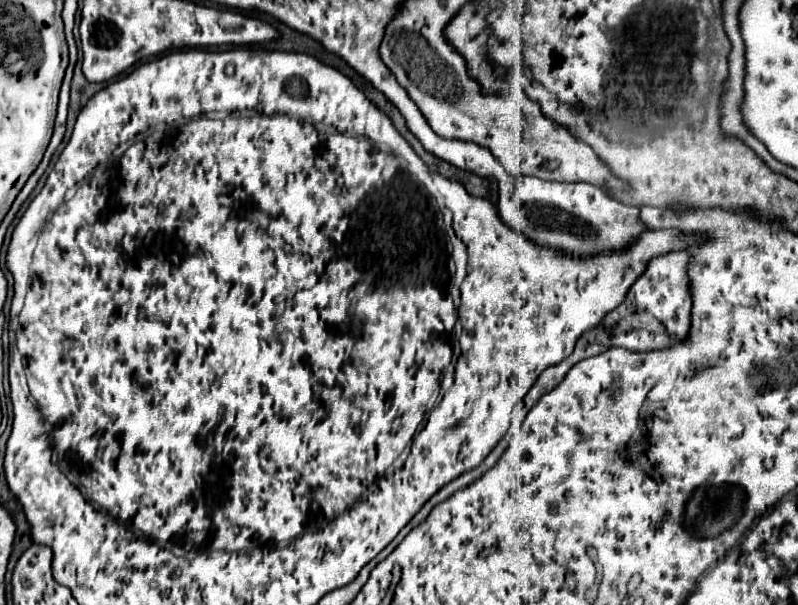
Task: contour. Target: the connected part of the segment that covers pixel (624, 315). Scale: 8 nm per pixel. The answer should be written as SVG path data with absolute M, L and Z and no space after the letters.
M683 251L653 257L647 263L643 275L639 275L639 279L631 285L625 301L613 311L609 311L597 327L585 331L579 337L573 355L569 355L559 365L543 371L535 387L525 397L525 409L531 409L541 399L541 395L555 389L577 361L597 355L597 347L603 347L603 343L607 343L607 347L625 347L629 351L653 351L683 341L689 331L689 311L691 311L689 279L685 275L685 265L687 265L687 253Z

